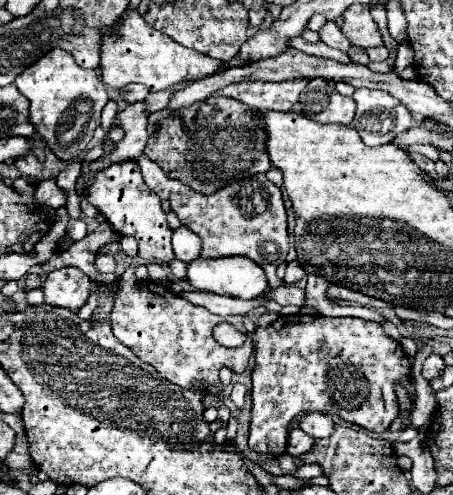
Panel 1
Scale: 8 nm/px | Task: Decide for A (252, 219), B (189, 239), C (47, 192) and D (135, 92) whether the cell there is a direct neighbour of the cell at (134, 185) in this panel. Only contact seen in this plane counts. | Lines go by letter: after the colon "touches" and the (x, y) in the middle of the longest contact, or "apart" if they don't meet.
A: touches (146, 183)
B: touches (171, 245)
C: apart
D: apart

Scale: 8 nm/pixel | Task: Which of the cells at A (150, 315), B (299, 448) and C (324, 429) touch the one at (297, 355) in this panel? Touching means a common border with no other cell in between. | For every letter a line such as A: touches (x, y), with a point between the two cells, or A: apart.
A: touches (252, 352)
B: touches (286, 441)
C: touches (317, 411)

